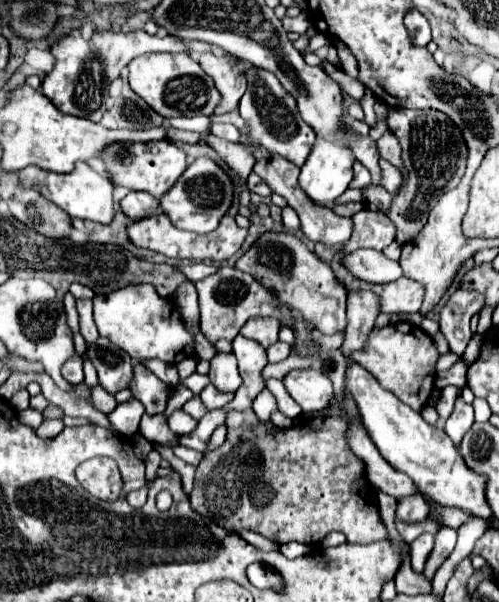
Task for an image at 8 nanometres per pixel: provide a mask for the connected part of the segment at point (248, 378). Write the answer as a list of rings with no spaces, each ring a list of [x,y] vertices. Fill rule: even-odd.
[[[236,335],[236,339],[232,341],[232,353],[238,359],[238,371],[242,377],[242,385],[238,387],[234,401],[230,405],[226,405],[224,409],[242,411],[242,409],[248,409],[252,405],[252,401],[256,399],[256,395],[264,389],[262,369],[268,363],[266,349],[252,339]]]

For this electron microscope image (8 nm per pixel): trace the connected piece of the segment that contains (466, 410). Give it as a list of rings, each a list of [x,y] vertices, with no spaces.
[[[458,397],[456,407],[454,407],[452,415],[448,417],[448,421],[444,425],[444,431],[454,441],[456,449],[460,449],[460,441],[466,435],[466,431],[472,427],[472,423],[474,423],[474,409],[472,409],[472,405],[464,403],[462,397]]]

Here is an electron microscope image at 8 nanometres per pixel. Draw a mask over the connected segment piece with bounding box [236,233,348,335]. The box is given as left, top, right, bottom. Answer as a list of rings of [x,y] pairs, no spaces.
[[[264,233],[250,249],[236,261],[236,269],[254,275],[260,283],[276,291],[280,301],[300,313],[314,329],[324,335],[344,333],[346,319],[346,289],[334,277],[328,263],[320,261],[308,247],[288,233]]]

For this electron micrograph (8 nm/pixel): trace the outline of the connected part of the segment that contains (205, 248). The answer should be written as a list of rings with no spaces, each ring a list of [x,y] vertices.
[[[162,213],[162,215],[152,215],[152,217],[146,217],[146,219],[140,219],[140,221],[134,221],[128,225],[128,237],[134,245],[138,247],[146,247],[150,251],[156,251],[156,253],[162,253],[166,257],[178,257],[178,259],[194,259],[194,261],[204,261],[204,259],[210,259],[210,261],[224,261],[224,259],[230,259],[244,243],[248,231],[246,229],[240,229],[234,221],[234,217],[226,215],[220,225],[216,227],[216,231],[212,233],[206,233],[206,235],[196,235],[196,233],[188,233],[188,231],[182,231],[182,229],[176,229],[170,219]]]

